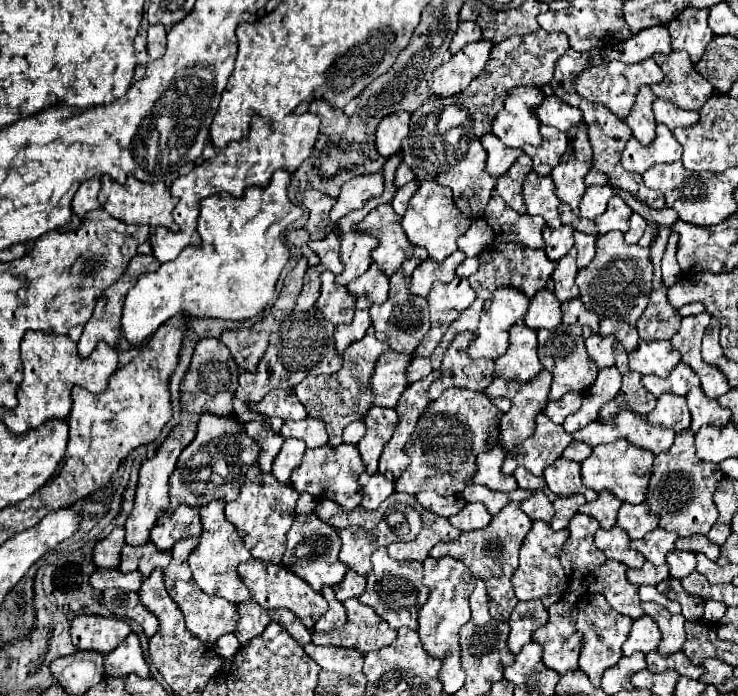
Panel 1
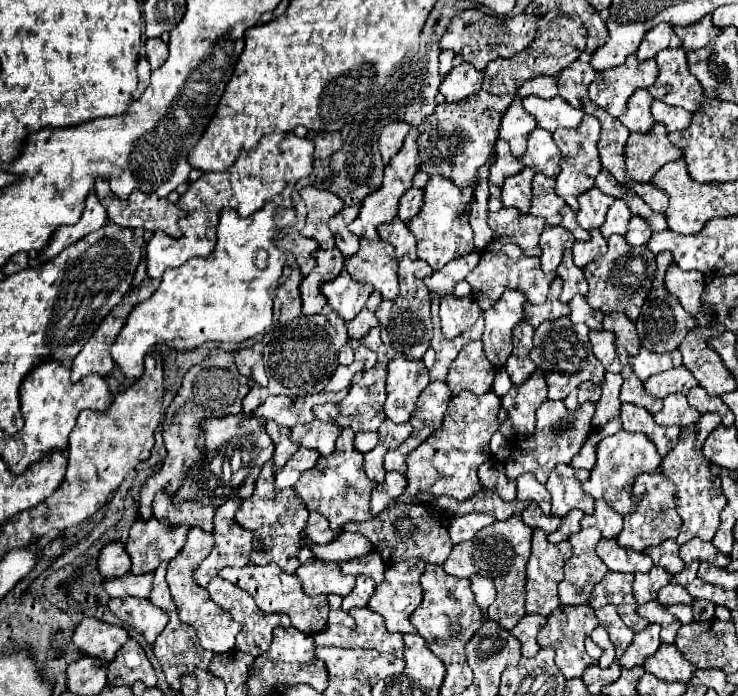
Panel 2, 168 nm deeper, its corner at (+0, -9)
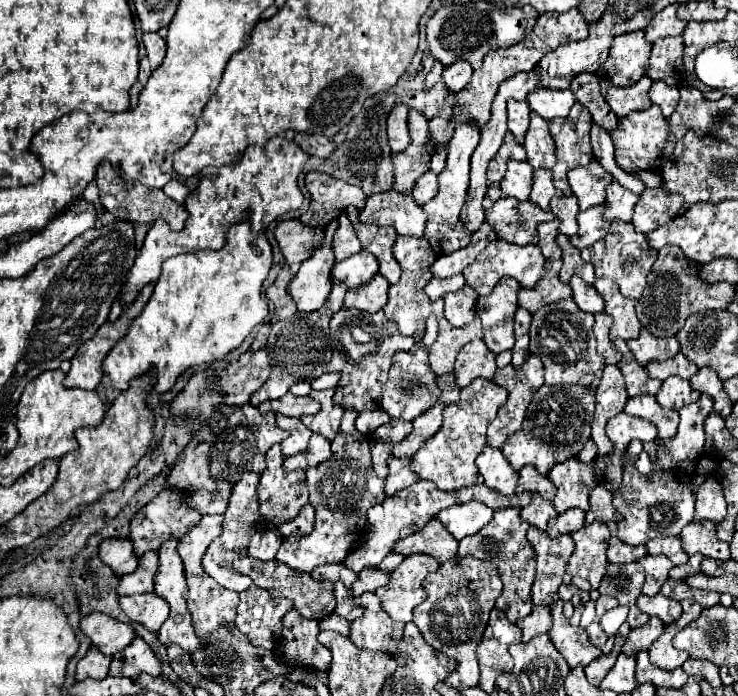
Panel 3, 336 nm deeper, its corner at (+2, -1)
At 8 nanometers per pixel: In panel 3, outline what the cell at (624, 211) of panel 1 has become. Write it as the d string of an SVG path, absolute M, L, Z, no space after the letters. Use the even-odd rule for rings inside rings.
M616 181L606 187L606 203L604 203L604 219L612 221L628 221L632 219L632 209L638 203L640 195L624 189Z

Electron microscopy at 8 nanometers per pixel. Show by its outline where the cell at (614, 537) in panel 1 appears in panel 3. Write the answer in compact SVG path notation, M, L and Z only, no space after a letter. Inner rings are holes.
M608 523L608 529L610 529L610 543L608 543L606 557L610 563L632 563L648 555L646 545L638 545L638 547L624 545L616 535L616 523Z

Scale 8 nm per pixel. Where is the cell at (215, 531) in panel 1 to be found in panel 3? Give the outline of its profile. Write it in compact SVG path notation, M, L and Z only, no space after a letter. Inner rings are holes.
M244 473L242 479L234 485L232 489L232 497L228 503L228 509L224 513L224 521L222 521L222 533L210 543L210 547L206 549L206 555L202 559L204 571L218 581L220 585L230 591L242 593L252 585L252 579L244 575L238 575L232 569L232 561L240 555L248 555L248 543L252 539L252 535L260 529L260 513L258 513L258 499L256 499L256 483L258 483L260 475L258 473Z

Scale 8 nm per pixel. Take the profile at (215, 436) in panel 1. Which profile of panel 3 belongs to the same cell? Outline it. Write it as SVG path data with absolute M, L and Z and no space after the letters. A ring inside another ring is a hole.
M244 403L240 407L222 407L222 415L226 417L228 425L222 429L218 439L212 443L212 449L208 455L212 477L222 479L222 481L232 481L234 485L236 481L240 481L244 471L264 473L266 451L274 443L280 443L284 437L288 437L288 433L276 425L274 413L272 411L260 413L254 405Z

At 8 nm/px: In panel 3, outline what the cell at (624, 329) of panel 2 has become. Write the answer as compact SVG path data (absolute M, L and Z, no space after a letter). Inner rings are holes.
M596 279L594 281L596 291L602 295L606 303L606 313L614 317L614 325L610 329L610 339L636 339L640 333L640 321L634 313L634 299L622 297L616 285L612 285L610 279Z

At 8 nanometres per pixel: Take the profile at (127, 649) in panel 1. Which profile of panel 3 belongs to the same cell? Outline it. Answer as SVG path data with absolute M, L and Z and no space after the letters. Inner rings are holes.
M134 637L128 647L124 647L112 657L108 673L112 677L130 677L130 679L136 679L140 673L160 677L160 661L156 659L156 655L142 637Z

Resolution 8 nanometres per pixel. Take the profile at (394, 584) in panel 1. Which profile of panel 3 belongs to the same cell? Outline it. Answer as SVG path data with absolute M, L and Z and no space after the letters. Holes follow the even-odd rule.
M412 553L400 563L396 571L392 571L388 585L376 589L382 607L394 621L412 621L412 609L426 599L422 581L436 569L438 563L432 557L424 553Z

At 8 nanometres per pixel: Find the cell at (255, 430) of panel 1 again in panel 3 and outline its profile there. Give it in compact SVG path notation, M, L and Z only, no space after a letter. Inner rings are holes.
M276 415L276 423L286 429L290 435L280 443L282 447L282 455L284 457L292 457L296 453L302 453L308 445L308 439L312 435L312 431L308 431L300 419L292 419L292 417L284 417L284 415Z

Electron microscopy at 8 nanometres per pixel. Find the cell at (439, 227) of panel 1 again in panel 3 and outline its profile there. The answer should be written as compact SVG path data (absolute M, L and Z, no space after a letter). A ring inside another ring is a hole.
M460 125L454 131L454 137L448 141L448 159L446 159L446 167L444 171L438 175L438 195L428 201L424 205L424 211L428 215L426 221L426 241L432 245L432 251L436 255L448 255L454 253L462 247L466 247L470 243L472 233L468 233L468 229L464 229L464 223L460 221L460 209L466 201L466 193L468 193L468 171L470 171L470 155L474 151L474 147L478 145L480 139L480 131L474 125Z

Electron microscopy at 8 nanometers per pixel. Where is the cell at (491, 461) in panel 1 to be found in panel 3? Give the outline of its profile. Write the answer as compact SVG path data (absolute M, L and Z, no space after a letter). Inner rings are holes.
M486 445L476 459L476 465L480 469L480 475L484 477L484 485L500 491L502 495L514 495L518 471L512 471L500 449Z

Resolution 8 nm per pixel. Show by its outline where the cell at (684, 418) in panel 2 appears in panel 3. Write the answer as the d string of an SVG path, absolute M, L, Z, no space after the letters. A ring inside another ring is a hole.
M668 377L656 395L658 405L664 409L680 409L682 405L688 405L696 399L700 399L700 393L690 389L690 383L680 377Z

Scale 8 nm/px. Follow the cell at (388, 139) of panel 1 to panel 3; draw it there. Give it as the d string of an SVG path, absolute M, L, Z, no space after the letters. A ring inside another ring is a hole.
M396 105L388 115L388 145L394 153L400 153L408 147L410 135L408 135L408 107Z

